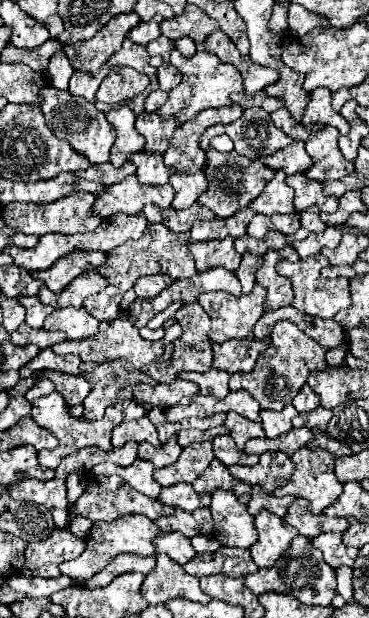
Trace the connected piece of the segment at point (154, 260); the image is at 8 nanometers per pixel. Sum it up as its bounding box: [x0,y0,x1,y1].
[83,223,197,321]

